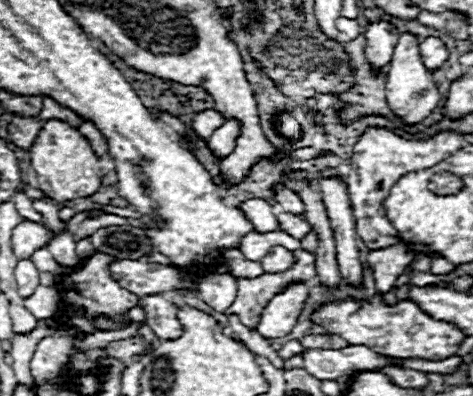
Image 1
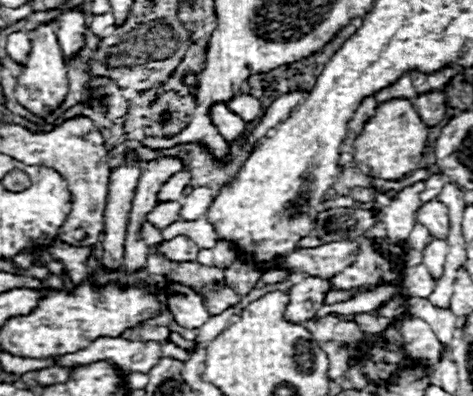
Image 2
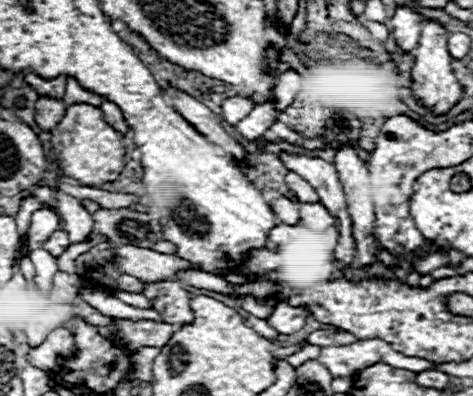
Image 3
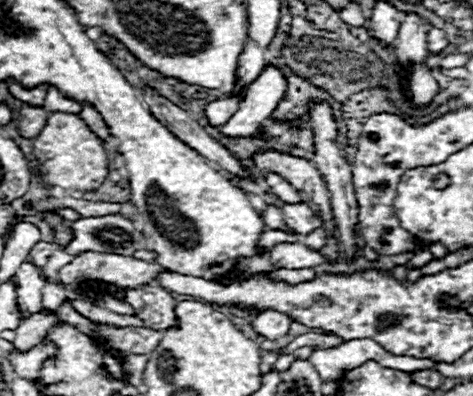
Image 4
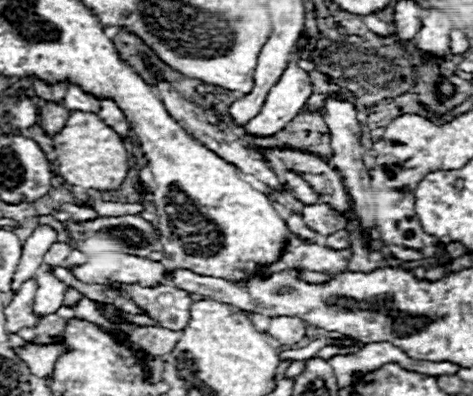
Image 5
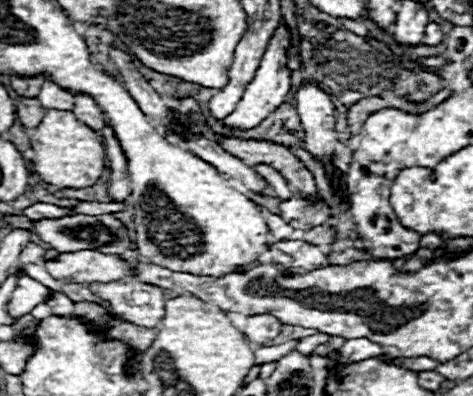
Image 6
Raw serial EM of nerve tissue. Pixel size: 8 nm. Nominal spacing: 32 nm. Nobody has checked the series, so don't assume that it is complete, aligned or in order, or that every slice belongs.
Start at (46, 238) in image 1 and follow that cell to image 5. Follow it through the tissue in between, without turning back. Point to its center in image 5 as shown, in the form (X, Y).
(34, 249)

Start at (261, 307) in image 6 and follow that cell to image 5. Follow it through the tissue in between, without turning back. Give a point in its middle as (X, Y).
(452, 321)

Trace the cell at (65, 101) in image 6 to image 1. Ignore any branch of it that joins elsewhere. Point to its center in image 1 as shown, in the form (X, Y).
(51, 111)

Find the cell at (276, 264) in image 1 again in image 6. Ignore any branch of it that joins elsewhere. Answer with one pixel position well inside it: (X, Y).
(292, 255)

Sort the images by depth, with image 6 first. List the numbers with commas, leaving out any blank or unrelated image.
6, 5, 4, 3, 2, 1

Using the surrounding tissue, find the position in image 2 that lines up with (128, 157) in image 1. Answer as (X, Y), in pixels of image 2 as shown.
(328, 141)

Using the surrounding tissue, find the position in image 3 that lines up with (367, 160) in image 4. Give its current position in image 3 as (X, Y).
(385, 159)

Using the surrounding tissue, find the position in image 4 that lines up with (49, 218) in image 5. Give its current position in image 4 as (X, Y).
(29, 217)

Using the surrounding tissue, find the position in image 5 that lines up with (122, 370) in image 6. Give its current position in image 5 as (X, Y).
(144, 371)

